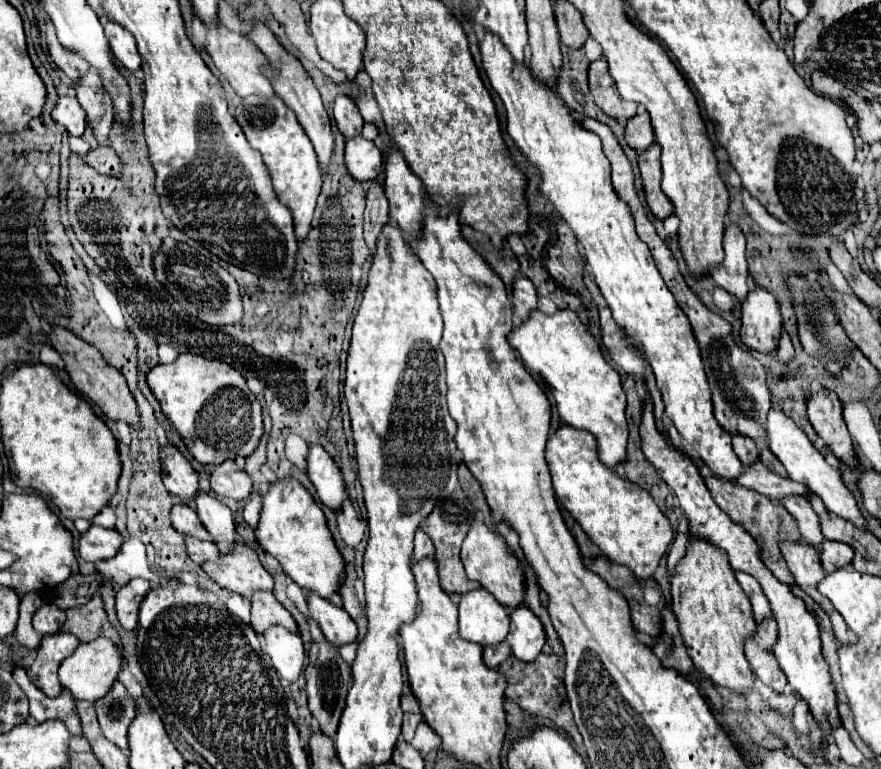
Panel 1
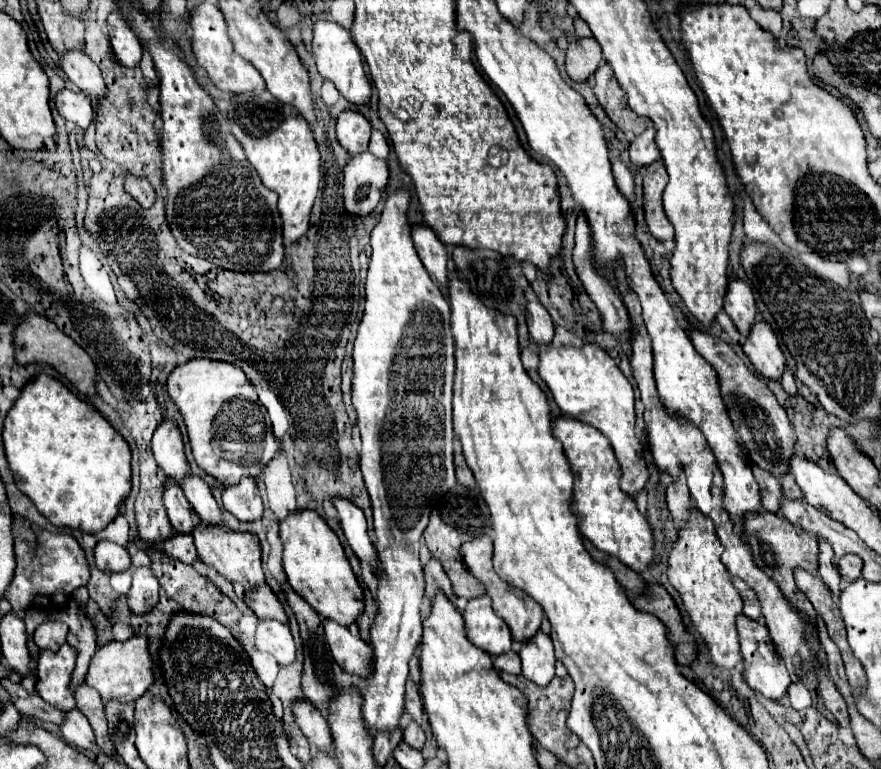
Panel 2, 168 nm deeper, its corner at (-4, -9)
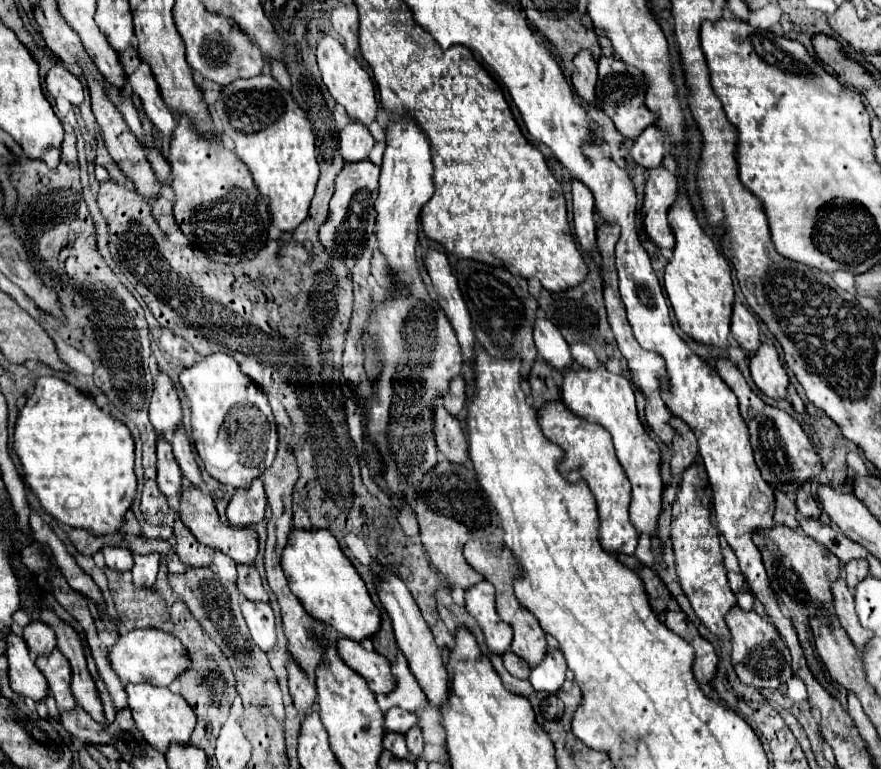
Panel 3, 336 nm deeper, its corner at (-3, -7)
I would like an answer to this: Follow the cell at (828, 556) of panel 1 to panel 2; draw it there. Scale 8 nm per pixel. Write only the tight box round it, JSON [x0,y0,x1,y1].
[838,554,862,582]

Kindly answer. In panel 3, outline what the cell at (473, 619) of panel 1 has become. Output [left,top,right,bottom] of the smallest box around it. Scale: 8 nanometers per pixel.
[465,580,513,654]

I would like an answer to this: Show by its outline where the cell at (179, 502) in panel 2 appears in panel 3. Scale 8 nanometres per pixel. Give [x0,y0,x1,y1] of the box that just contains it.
[157,436,183,496]

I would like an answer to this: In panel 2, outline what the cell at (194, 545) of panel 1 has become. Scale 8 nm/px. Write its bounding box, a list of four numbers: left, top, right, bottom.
[164,534,196,564]

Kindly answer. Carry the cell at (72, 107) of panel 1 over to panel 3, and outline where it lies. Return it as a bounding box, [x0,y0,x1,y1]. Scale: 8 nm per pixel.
[45,64,83,106]

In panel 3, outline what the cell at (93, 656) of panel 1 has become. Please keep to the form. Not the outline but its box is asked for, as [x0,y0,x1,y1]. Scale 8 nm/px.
[109,628,189,686]

